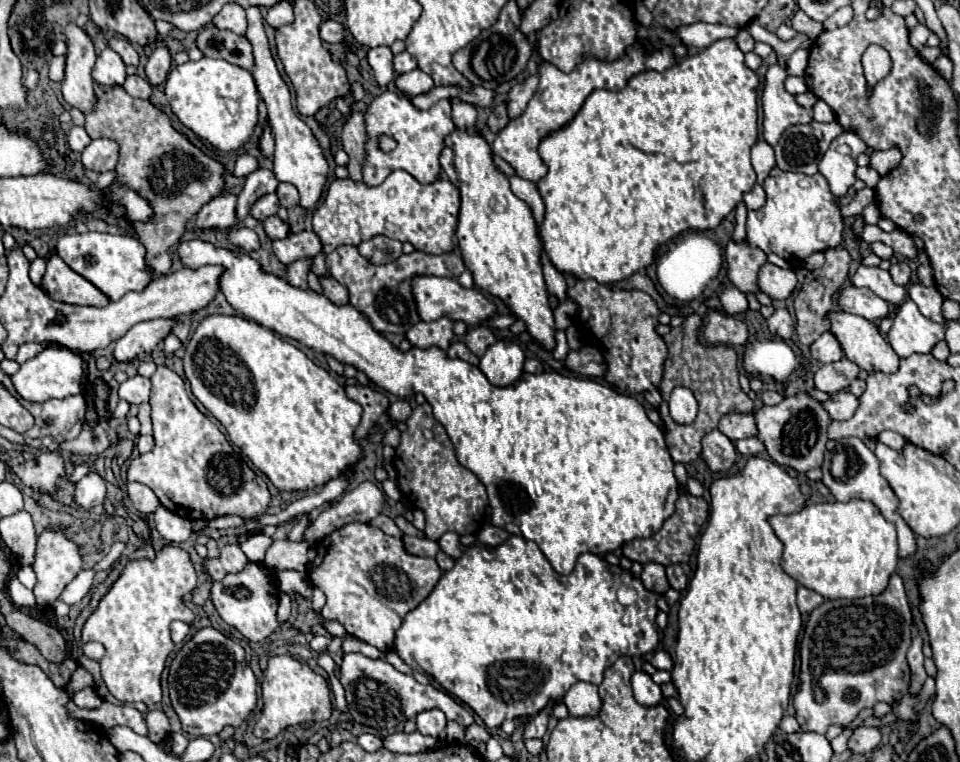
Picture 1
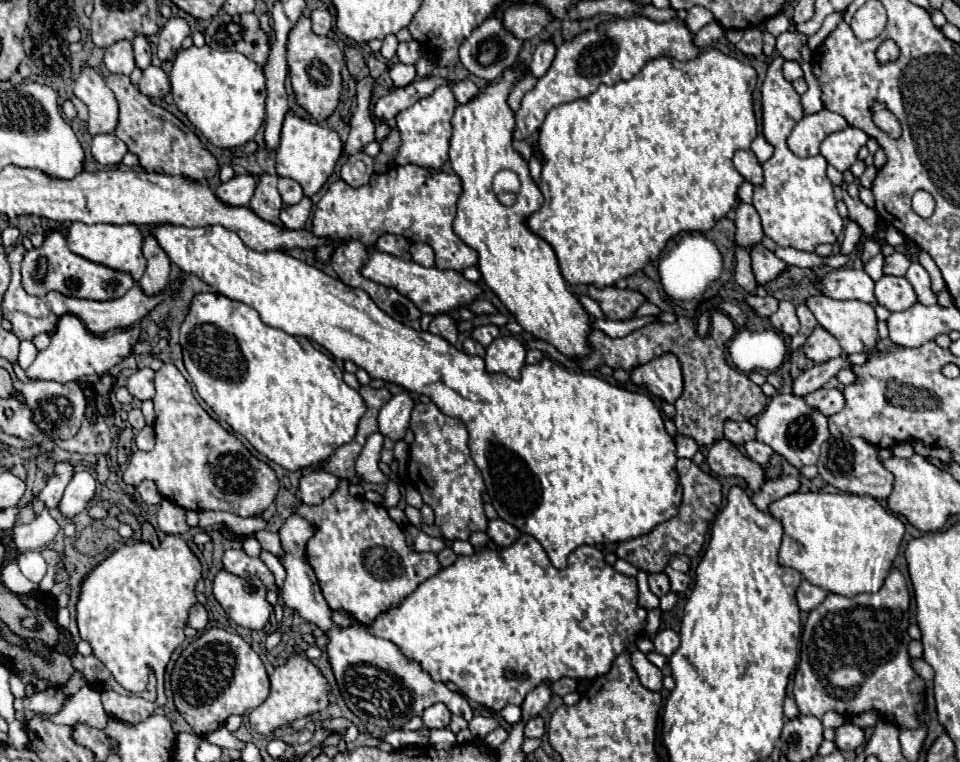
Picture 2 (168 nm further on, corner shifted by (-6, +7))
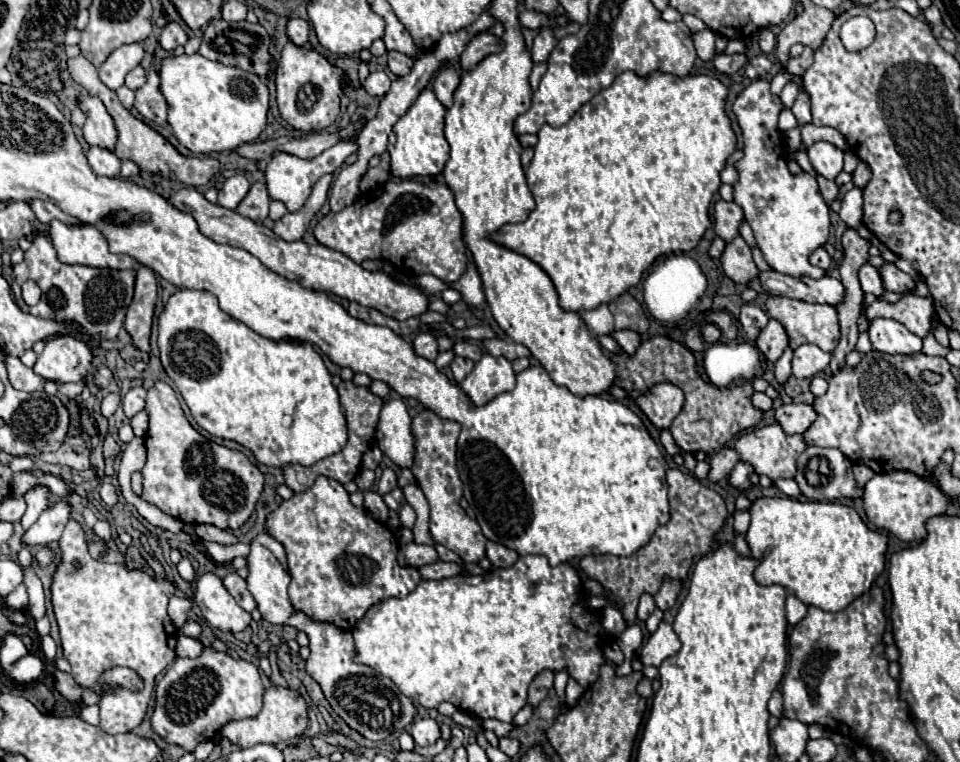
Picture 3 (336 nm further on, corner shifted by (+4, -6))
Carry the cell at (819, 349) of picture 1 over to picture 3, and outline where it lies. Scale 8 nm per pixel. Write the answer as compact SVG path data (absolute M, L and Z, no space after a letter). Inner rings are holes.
M802 344L794 350L792 374L796 378L814 378L828 366L828 362L830 362L830 354L822 352L814 344Z

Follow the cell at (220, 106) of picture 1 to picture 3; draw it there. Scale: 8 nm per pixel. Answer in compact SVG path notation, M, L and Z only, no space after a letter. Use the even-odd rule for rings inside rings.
M180 54L166 56L160 66L160 90L168 102L168 124L174 130L174 136L182 146L186 146L194 154L214 154L214 152L230 152L240 144L254 142L260 132L266 128L268 114L268 86L256 74L240 70L236 66L224 66L220 62L210 62L200 54Z

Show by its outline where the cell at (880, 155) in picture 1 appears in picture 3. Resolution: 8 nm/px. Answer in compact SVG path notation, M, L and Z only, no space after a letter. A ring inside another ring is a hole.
M860 162L860 164L858 164L858 168L856 168L856 170L854 170L854 174L852 174L854 184L856 184L858 188L864 188L864 186L870 182L870 178L872 178L870 168L866 166L866 162Z

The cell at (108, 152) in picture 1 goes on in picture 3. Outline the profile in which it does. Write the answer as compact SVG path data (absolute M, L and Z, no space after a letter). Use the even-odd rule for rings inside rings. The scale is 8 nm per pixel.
M92 146L88 150L86 158L88 158L88 164L94 170L94 174L98 174L98 176L118 176L118 170L120 170L122 162L112 150Z

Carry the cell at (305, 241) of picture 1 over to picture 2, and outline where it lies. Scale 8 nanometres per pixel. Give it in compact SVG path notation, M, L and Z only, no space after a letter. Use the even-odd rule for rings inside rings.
M268 173L260 175L258 185L256 185L256 191L254 191L252 199L250 199L250 209L258 217L262 217L262 219L266 219L270 223L282 225L278 221L282 199L280 199L280 193L276 189L276 183L278 183L278 175L268 175Z

